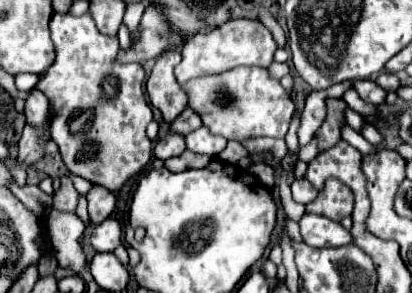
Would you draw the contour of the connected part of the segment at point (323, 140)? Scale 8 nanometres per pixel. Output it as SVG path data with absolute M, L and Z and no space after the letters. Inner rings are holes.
M327 98L327 118L315 134L319 138L319 148L321 150L331 148L333 144L337 144L341 140L341 124L345 122L343 108L345 108L345 102L341 98L339 100Z

